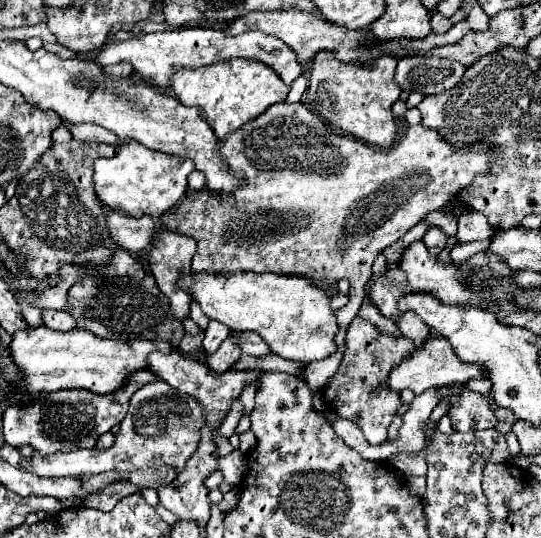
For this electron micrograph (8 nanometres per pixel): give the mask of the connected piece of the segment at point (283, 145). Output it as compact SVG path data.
M280 102L270 106L262 116L258 116L258 120L252 120L250 124L242 126L242 130L234 132L234 136L228 136L224 142L220 142L220 152L222 158L228 162L228 166L242 174L246 184L238 190L232 192L230 196L222 194L222 192L208 192L208 190L200 190L200 192L188 192L182 198L182 204L178 204L178 208L174 208L174 212L166 212L166 216L162 216L162 224L178 234L184 236L192 236L198 242L198 250L192 258L192 272L200 274L200 272L208 272L208 274L224 274L224 276L232 276L234 272L254 272L254 274L262 274L262 272L274 272L274 274L294 274L294 276L308 276L314 282L338 282L340 278L346 278L350 282L349 303L336 312L336 318L340 326L340 330L336 335L337 351L331 354L328 358L314 361L307 365L305 369L305 381L313 392L322 390L328 380L338 371L344 350L346 350L346 330L358 314L362 300L364 300L364 286L370 280L372 272L372 262L378 256L378 252L382 252L386 246L394 244L398 238L402 238L414 224L418 224L428 212L440 210L446 206L446 202L450 202L462 188L470 186L470 182L478 176L478 174L486 174L490 170L490 156L494 154L492 142L490 138L482 138L480 142L466 146L466 148L454 148L452 144L448 144L438 132L434 132L432 128L426 128L424 124L416 124L416 126L408 126L404 138L390 150L382 150L382 148L374 148L374 146L366 146L360 140L350 140L346 136L334 134L330 132L324 122L312 114L304 104L290 104L290 102Z

